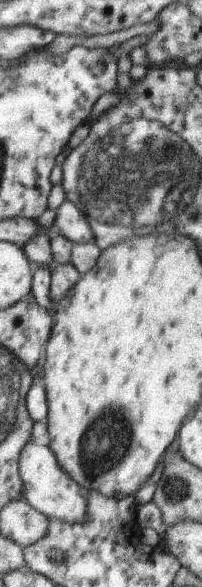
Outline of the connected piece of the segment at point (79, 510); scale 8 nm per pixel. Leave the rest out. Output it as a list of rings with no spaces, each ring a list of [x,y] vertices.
[[[33,438],[21,450],[19,458],[19,474],[23,480],[23,499],[38,512],[45,514],[49,519],[66,520],[78,523],[86,519],[86,494],[88,490],[80,487],[57,463],[53,452],[47,444]]]

